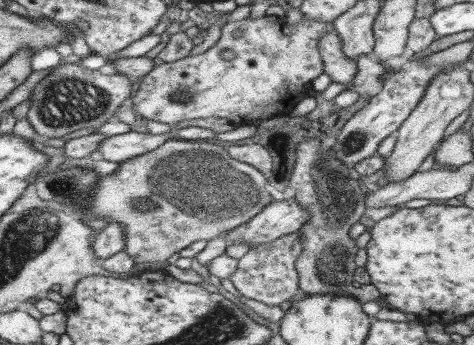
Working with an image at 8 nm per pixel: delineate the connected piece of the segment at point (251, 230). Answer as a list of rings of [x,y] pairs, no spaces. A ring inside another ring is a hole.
[[[293,196],[287,200],[274,200],[249,222],[231,229],[226,234],[226,242],[229,245],[244,242],[251,247],[267,244],[280,236],[298,232],[309,218],[311,213],[305,211]]]

